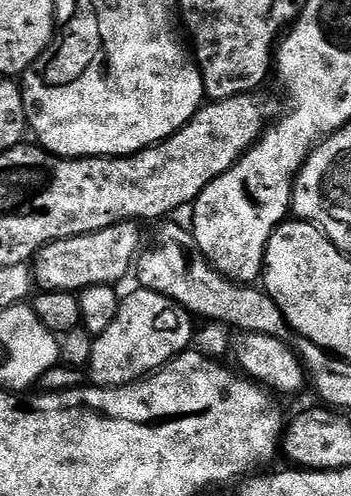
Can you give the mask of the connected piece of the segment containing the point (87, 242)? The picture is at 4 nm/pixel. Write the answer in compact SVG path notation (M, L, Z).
M137 222L116 224L91 234L72 236L51 242L37 251L31 261L36 287L43 292L81 293L87 286L120 285L125 275L132 273L135 261L143 251L142 225Z

